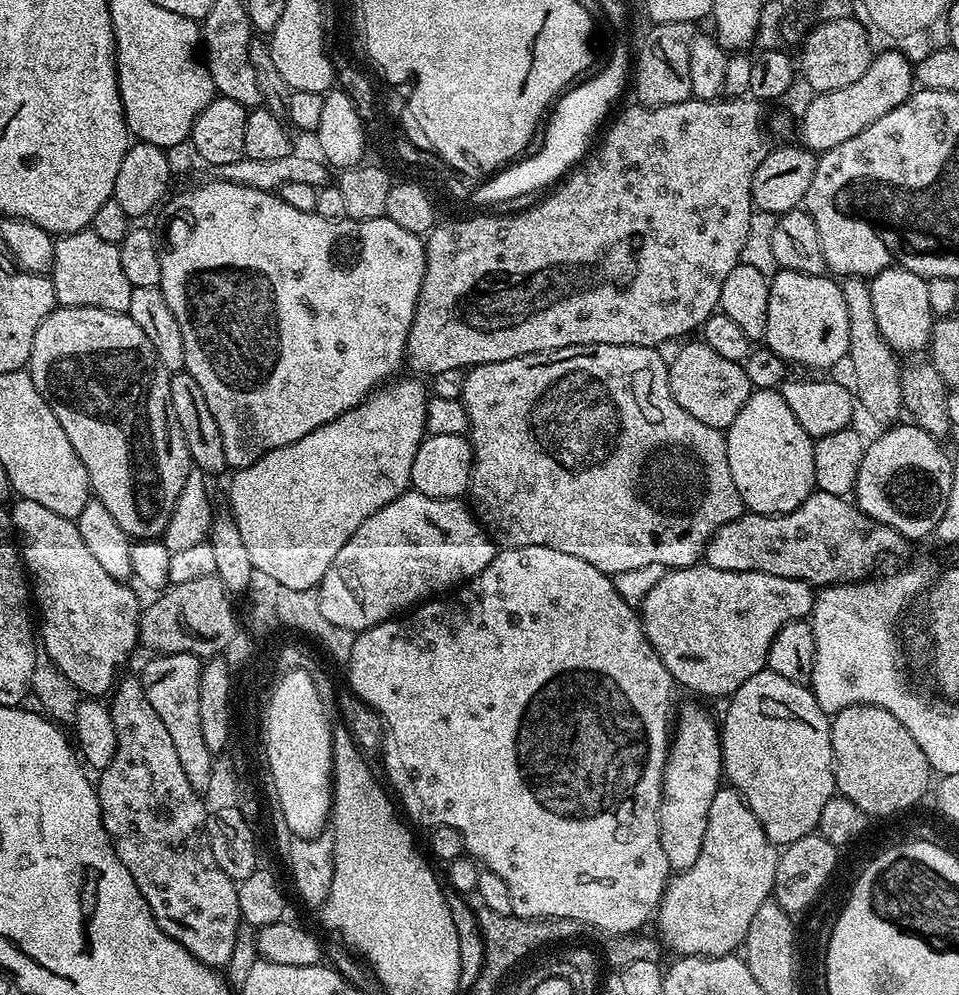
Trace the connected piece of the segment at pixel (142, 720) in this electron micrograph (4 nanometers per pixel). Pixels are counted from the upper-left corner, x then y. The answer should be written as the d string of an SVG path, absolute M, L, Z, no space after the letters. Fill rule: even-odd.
M126 676L117 683L110 696L116 749L110 766L99 773L100 784L98 780L95 785L96 797L100 800L100 817L118 858L122 858L122 866L130 870L160 929L177 940L190 954L194 954L194 958L210 968L220 970L230 962L237 948L235 932L241 922L236 893L238 884L228 877L222 866L218 866L214 850L210 850L209 809L204 808L200 801L201 793L190 786L186 773L182 771L174 741L162 718L158 718L158 710L150 706L143 683L137 677L135 680L132 676Z

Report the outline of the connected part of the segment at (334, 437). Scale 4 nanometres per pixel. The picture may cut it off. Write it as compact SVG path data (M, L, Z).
M393 379L375 389L358 406L354 406L350 411L334 418L334 422L326 422L326 426L318 426L318 430L306 434L306 438L298 438L298 442L290 442L290 446L270 450L262 458L258 458L258 462L254 462L245 468L235 469L231 473L232 481L228 484L229 505L227 504L227 507L236 520L238 534L242 534L242 542L250 554L253 569L259 575L261 572L266 579L273 580L273 585L290 590L313 591L326 574L326 570L330 570L330 562L334 562L334 558L338 558L338 550L342 550L342 546L346 546L346 542L356 533L358 526L362 526L362 522L366 522L366 518L370 518L370 514L382 510L382 506L394 502L394 498L398 498L403 492L409 491L412 482L414 456L418 454L420 443L426 435L424 419L426 418L426 406L430 399L430 392L427 387L424 389L416 380L400 379Z

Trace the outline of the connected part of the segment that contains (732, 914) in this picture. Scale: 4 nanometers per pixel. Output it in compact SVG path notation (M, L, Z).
M721 786L710 802L698 862L669 879L656 909L655 935L661 945L677 957L735 953L744 943L758 906L772 896L777 859L777 845L766 838L744 797L731 786Z

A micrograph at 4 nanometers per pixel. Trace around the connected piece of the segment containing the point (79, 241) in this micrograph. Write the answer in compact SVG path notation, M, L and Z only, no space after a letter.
M91 230L71 232L56 240L50 279L57 305L65 308L97 308L127 313L130 306L133 289L122 271L120 245L105 242Z

